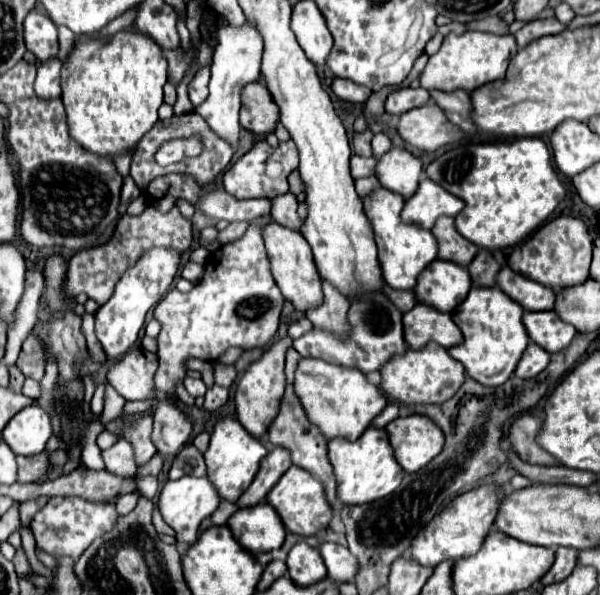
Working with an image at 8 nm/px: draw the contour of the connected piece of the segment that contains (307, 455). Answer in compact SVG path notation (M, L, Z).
M292 384L286 386L286 394L282 398L282 404L280 404L280 414L276 416L276 420L272 422L270 430L268 430L268 438L274 446L284 446L292 452L292 462L304 470L308 470L312 476L316 476L322 486L324 486L324 492L326 492L326 498L330 502L330 508L338 514L342 510L342 502L336 498L336 478L332 474L332 466L328 462L328 450L326 450L326 438L318 432L318 428L314 428L308 418L306 418L306 412L300 404L300 400L296 398L294 390L292 390Z

